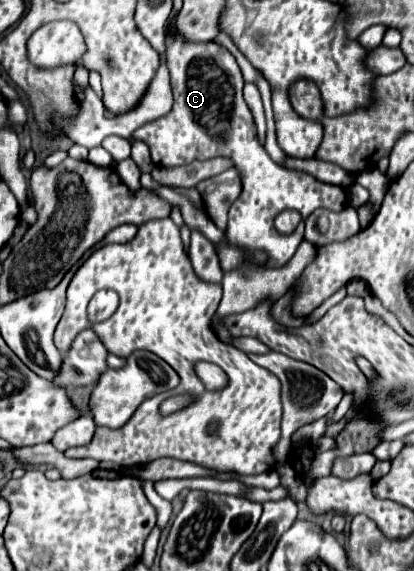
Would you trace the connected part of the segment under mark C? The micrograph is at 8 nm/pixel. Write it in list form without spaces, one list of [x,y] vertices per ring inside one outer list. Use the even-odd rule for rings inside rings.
[[[172,34],[166,38],[164,56],[168,62],[172,82],[174,97],[172,110],[164,118],[156,118],[156,122],[140,126],[132,138],[142,140],[150,148],[152,162],[156,166],[170,168],[216,156],[230,158],[234,166],[240,170],[244,192],[236,198],[236,202],[230,208],[228,226],[224,230],[226,240],[216,244],[220,266],[224,272],[236,270],[250,258],[248,252],[254,250],[264,250],[268,254],[268,260],[264,264],[250,260],[252,266],[262,268],[284,266],[294,256],[298,244],[304,238],[304,222],[300,222],[292,234],[280,234],[274,228],[274,218],[282,210],[298,210],[302,218],[306,218],[320,206],[332,212],[340,212],[348,204],[346,192],[340,186],[318,182],[314,176],[306,172],[288,170],[266,158],[266,150],[258,144],[256,138],[252,112],[248,110],[244,98],[240,98],[242,88],[226,88],[245,84],[242,72],[228,50],[224,50],[214,41],[186,42],[183,38],[176,38]]]

